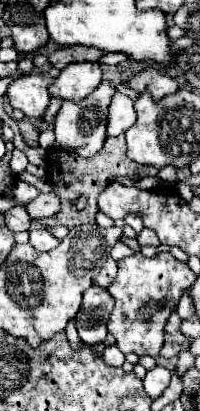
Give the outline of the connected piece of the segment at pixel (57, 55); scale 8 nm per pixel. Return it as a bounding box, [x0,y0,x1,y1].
[48,46,104,70]

